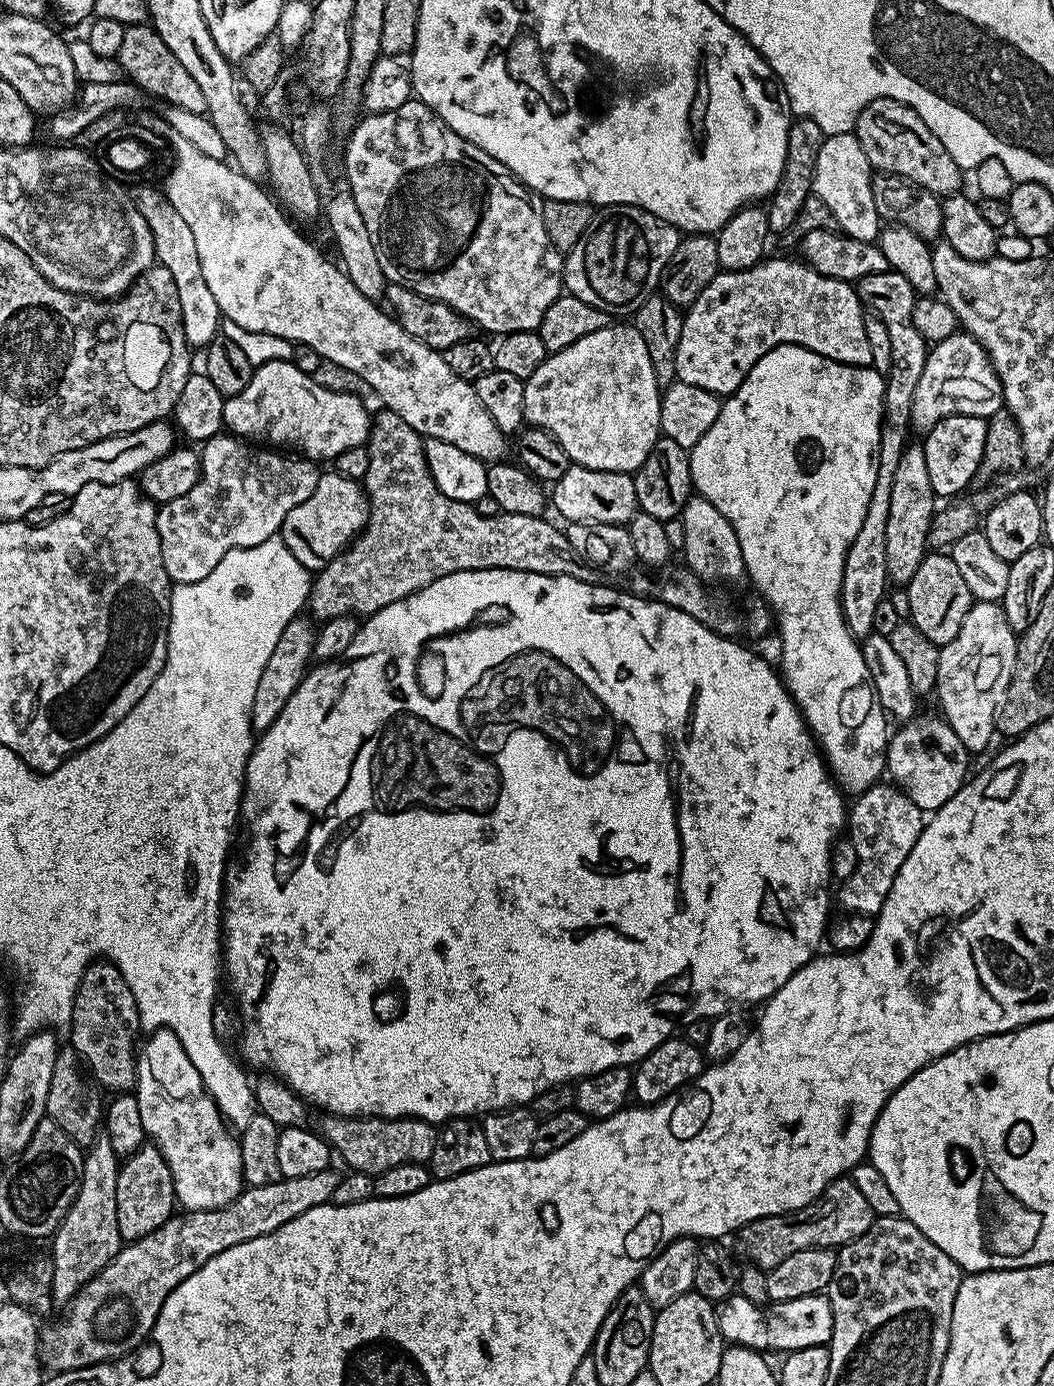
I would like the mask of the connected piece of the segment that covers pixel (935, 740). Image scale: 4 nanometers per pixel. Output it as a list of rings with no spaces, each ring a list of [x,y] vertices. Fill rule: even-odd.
[[[922,716],[907,721],[897,733],[889,737],[888,747],[885,748],[885,767],[887,773],[910,800],[918,806],[923,813],[931,814],[940,809],[942,805],[957,793],[958,789],[967,781],[968,764],[971,755],[958,739],[958,734],[941,717],[922,718]]]

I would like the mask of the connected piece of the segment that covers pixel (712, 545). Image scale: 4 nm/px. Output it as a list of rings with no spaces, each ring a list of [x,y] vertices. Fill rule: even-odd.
[[[694,494],[686,502],[679,519],[685,527],[685,544],[682,555],[688,565],[687,571],[697,580],[703,580],[712,586],[728,586],[745,579],[746,573],[742,562],[742,546],[738,546],[738,534],[734,534],[734,526],[710,506],[706,497]]]

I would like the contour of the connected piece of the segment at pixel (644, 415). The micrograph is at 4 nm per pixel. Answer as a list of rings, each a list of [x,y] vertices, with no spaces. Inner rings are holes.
[[[610,322],[602,330],[594,330],[594,334],[586,334],[586,338],[578,338],[578,342],[566,346],[566,350],[551,353],[544,359],[542,366],[538,366],[538,370],[534,370],[534,374],[530,374],[530,378],[524,381],[524,393],[526,394],[526,402],[524,403],[525,421],[531,427],[541,428],[551,434],[560,443],[562,450],[566,450],[572,464],[581,464],[590,470],[634,474],[649,457],[650,450],[656,445],[661,435],[660,397],[662,392],[654,375],[654,366],[650,354],[647,353],[646,342],[643,341],[642,334],[638,333],[635,323],[632,322]]]

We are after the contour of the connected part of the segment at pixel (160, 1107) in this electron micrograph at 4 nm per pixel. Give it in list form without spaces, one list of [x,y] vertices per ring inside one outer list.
[[[160,1028],[151,1033],[147,1039],[148,1041],[145,1044],[143,1041],[138,1048],[134,1095],[138,1102],[138,1111],[142,1114],[145,1137],[156,1145],[162,1158],[166,1158],[166,1166],[170,1166],[177,1205],[189,1212],[201,1212],[221,1208],[234,1202],[234,1198],[238,1198],[246,1187],[242,1174],[239,1139],[230,1131],[229,1125],[220,1115],[218,1106],[212,1101],[211,1096],[207,1094],[171,1096],[164,1089],[164,1076],[184,1076],[192,1072],[190,1058],[186,1058],[186,1050],[182,1050],[182,1042],[178,1042],[176,1035],[168,1028]]]

